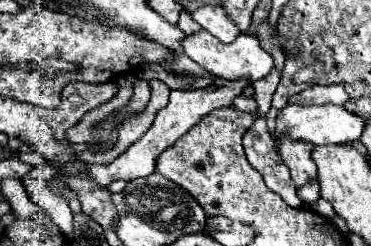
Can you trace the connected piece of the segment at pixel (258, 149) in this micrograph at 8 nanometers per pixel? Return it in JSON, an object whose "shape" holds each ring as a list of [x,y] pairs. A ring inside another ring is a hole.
{"shape":[[[257,118],[251,130],[243,136],[243,148],[249,164],[263,176],[269,190],[277,192],[289,206],[299,208],[303,202],[297,198],[297,190],[289,176],[289,168],[285,166],[277,142],[271,138],[265,118]]]}

